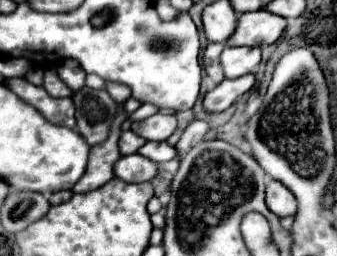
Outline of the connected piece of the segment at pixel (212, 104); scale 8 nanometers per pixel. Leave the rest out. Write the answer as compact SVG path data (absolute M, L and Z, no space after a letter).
M252 73L242 75L238 79L226 79L216 89L208 91L204 97L204 107L208 111L224 111L228 109L240 95L248 93L256 83L256 77Z

